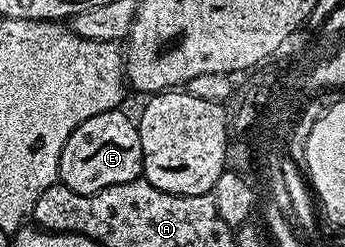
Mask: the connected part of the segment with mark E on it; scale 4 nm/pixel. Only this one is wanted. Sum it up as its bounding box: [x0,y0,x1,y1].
[59,110,143,194]

